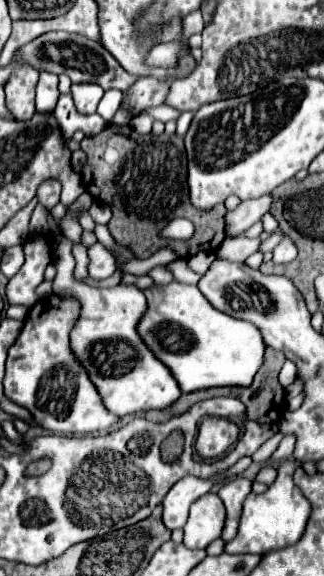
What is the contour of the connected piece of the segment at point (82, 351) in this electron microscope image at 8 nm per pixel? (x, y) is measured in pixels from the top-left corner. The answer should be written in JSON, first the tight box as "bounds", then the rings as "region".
{"bounds":[53,237,181,414],"region":[[[60,237],[53,246],[53,264],[57,276],[53,280],[53,294],[59,298],[73,298],[79,302],[79,318],[69,334],[69,346],[77,362],[87,370],[89,380],[95,384],[105,408],[111,414],[139,414],[151,408],[161,410],[171,406],[181,390],[167,366],[153,358],[151,350],[137,338],[137,322],[145,312],[145,296],[135,286],[119,288],[91,288],[77,282],[73,276],[76,261],[71,240]]]}

